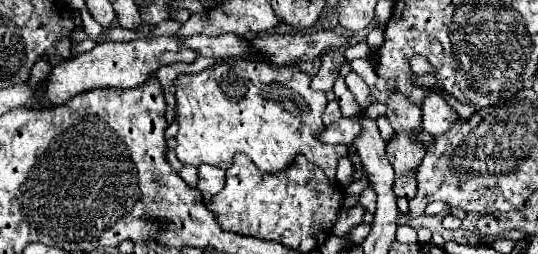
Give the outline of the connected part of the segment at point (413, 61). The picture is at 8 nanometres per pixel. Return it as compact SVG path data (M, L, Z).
M414 55L410 59L410 67L412 72L417 76L426 74L435 74L435 70L426 58L420 55Z

